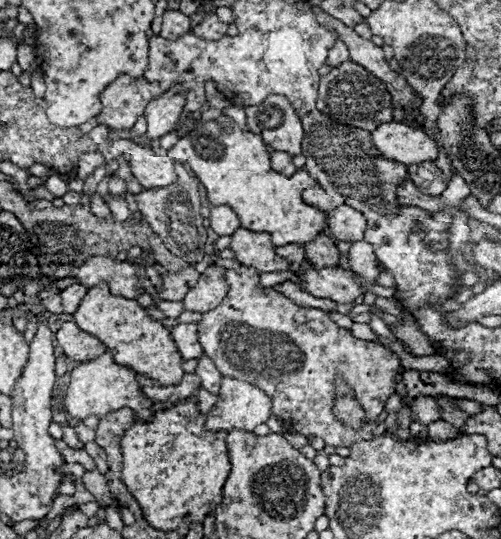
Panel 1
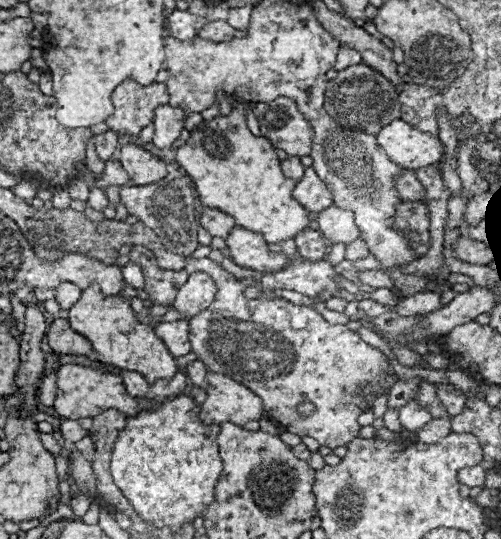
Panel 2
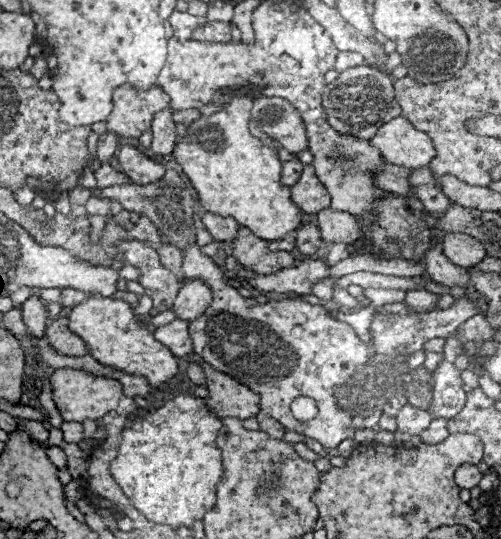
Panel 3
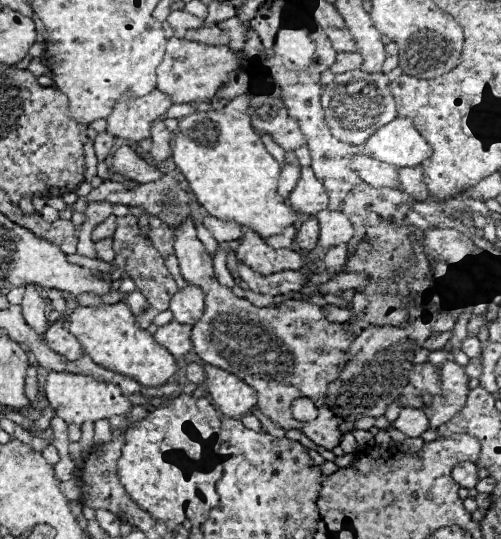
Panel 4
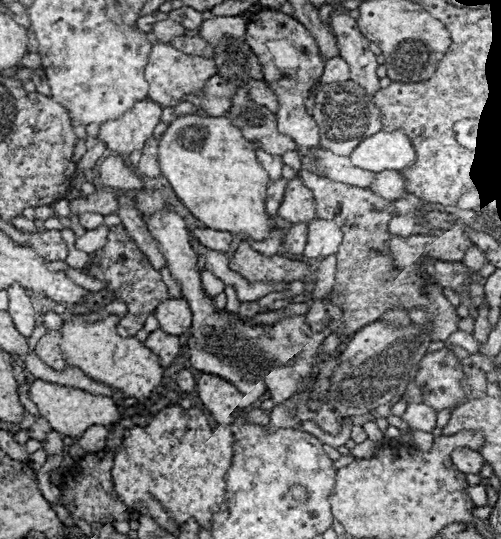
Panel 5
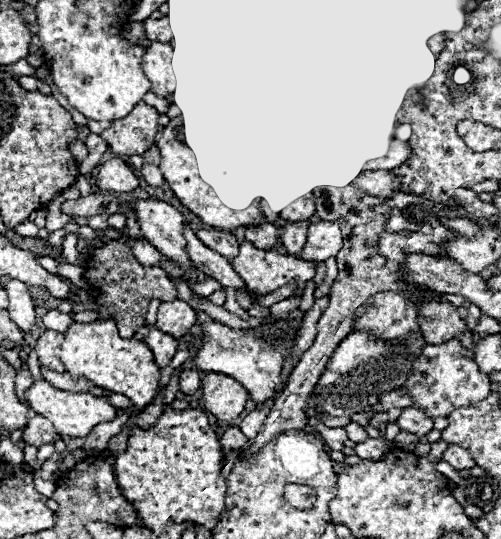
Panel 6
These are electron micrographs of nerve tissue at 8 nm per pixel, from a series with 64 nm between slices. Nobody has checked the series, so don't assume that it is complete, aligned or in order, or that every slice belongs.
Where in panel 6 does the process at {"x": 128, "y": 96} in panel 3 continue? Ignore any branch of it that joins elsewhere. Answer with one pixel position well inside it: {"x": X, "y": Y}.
{"x": 133, "y": 135}

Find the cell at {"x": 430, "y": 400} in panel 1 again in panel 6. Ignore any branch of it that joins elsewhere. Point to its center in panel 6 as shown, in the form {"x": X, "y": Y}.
{"x": 416, "y": 422}

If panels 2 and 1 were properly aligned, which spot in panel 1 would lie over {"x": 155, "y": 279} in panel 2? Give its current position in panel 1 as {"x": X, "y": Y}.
{"x": 165, "y": 281}

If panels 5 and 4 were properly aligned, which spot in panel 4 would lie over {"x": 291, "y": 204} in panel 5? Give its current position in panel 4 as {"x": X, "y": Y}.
{"x": 301, "y": 196}

